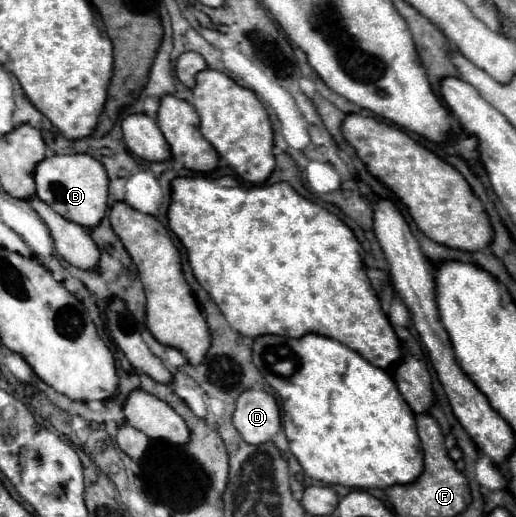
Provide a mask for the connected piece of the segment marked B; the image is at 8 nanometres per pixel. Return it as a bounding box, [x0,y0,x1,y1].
[35,153,109,229]

